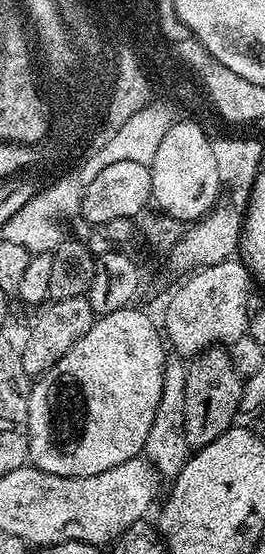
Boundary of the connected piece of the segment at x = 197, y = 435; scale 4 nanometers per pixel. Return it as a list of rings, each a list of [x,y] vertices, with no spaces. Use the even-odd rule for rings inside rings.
[[[225,347],[204,349],[188,362],[183,399],[183,431],[190,450],[207,447],[219,439],[234,424],[233,416],[241,405],[243,379],[233,369],[229,350]]]

